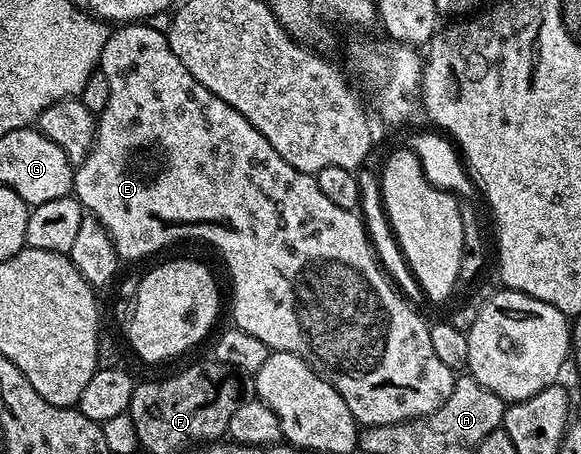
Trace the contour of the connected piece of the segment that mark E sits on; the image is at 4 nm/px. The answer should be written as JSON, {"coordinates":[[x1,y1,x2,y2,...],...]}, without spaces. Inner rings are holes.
{"coordinates":[[124,23,117,29,120,29,117,33,116,30,109,32,108,42,98,66,99,72,104,73,110,83,110,99,95,122,96,137,92,140,92,149,86,159,75,166,72,178,75,197,91,216,93,213,100,220,101,227,108,232,108,237,116,248,115,256,120,259,125,257,128,261,148,257,151,253,174,244,180,237,180,229,184,233,192,229,198,240,213,245,228,264,228,273,232,276,232,317,236,320,233,321,235,328,254,335,254,339,262,339,269,351,296,353,302,360,307,361,332,384,338,395,342,395,342,399,346,399,346,407,350,407,357,426,398,423,428,415,430,411,438,411,438,407,442,407,442,403,450,399,450,391,454,387,457,374,450,367,446,367,446,363,442,363,438,355,434,355,434,347,430,344,429,322,424,322,416,314,417,306,398,291,397,286,381,268,361,214,337,207,331,199,326,199,313,174,290,167,290,163,286,163,286,159,282,159,278,151,270,147,265,137,241,113,230,107,230,103,222,103,218,95,206,91,206,87,202,87,202,83,198,83,198,79,194,79,194,75,190,75,186,67,182,67,178,55,170,51,167,36,161,30,159,33,152,23]]}

